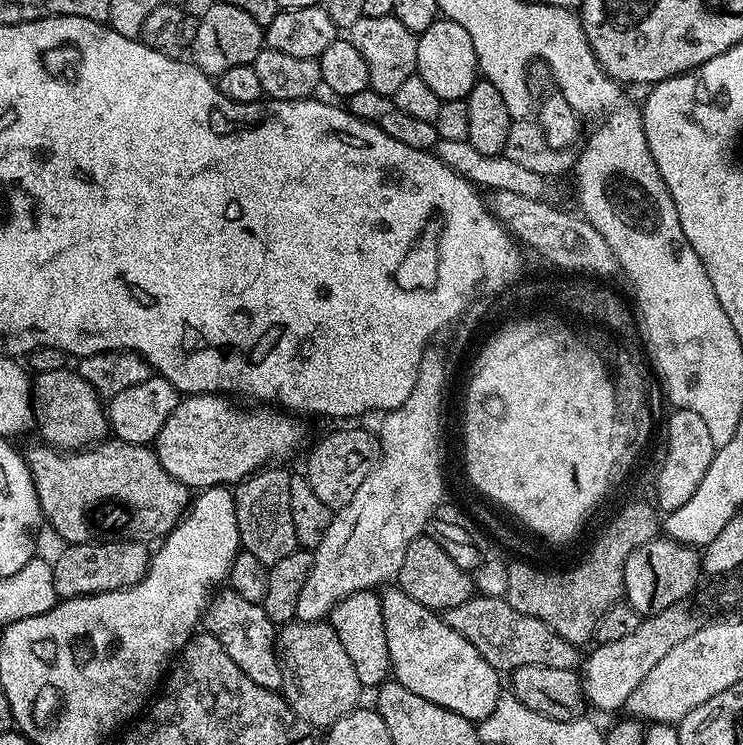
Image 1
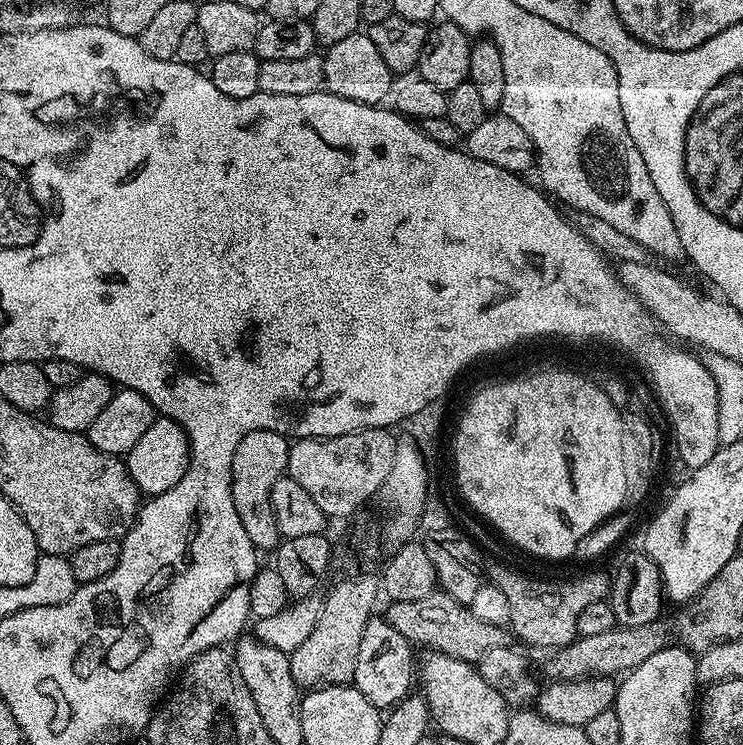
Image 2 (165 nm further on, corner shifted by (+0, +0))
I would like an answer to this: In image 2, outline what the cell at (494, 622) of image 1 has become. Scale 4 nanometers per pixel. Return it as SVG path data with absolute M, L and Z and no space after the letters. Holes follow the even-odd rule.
M432 592L426 598L414 602L391 601L387 605L386 619L402 638L406 638L413 646L425 644L425 649L441 652L456 660L478 662L490 650L505 647L510 636L504 628L482 622L482 618L474 618L474 614L465 605L459 604L445 592Z

